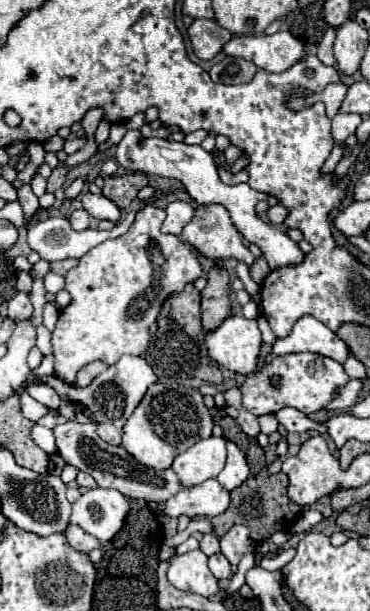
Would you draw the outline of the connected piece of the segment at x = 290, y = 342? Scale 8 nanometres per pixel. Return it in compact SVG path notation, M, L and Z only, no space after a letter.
M306 315L306 317L298 319L298 323L294 325L292 333L286 339L276 339L276 343L274 343L268 359L264 359L264 363L270 363L278 355L302 353L302 351L312 351L312 353L330 357L338 363L344 363L350 357L348 345L334 331L330 331L318 319Z

